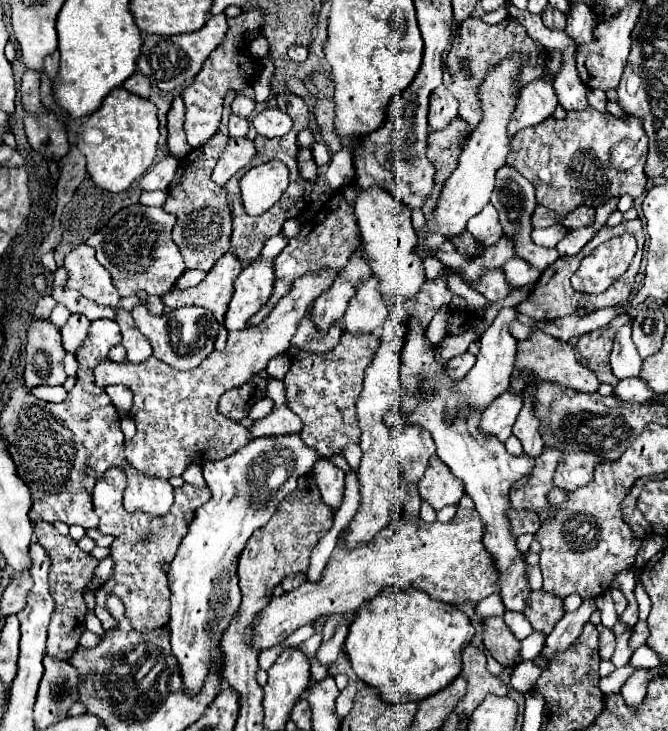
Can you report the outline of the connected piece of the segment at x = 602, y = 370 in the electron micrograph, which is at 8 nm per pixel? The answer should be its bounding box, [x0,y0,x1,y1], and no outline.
[578,316,628,386]

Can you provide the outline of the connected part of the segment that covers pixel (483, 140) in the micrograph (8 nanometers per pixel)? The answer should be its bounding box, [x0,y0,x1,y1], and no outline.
[424,54,522,238]

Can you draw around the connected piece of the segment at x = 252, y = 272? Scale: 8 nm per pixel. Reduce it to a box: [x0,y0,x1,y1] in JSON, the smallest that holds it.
[226,234,288,330]

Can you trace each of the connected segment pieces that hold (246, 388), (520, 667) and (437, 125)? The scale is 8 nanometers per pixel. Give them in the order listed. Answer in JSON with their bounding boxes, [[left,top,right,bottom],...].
[[218,370,268,420],[510,662,540,694],[428,86,458,130]]

